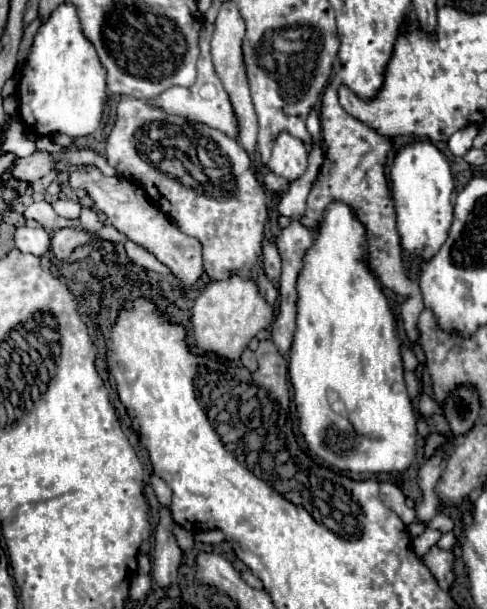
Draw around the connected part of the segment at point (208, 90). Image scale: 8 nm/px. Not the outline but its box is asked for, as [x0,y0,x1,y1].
[150,23,238,139]

